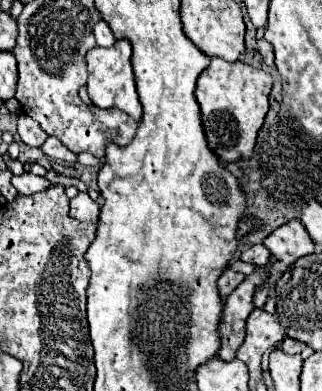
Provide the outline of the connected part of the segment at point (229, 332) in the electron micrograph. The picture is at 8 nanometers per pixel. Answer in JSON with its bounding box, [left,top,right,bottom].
[218,264,270,362]

